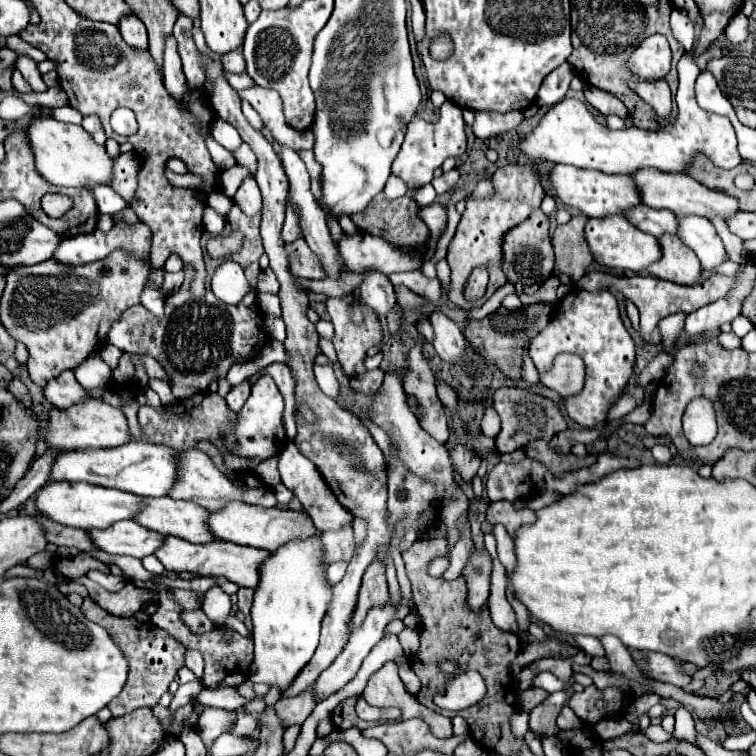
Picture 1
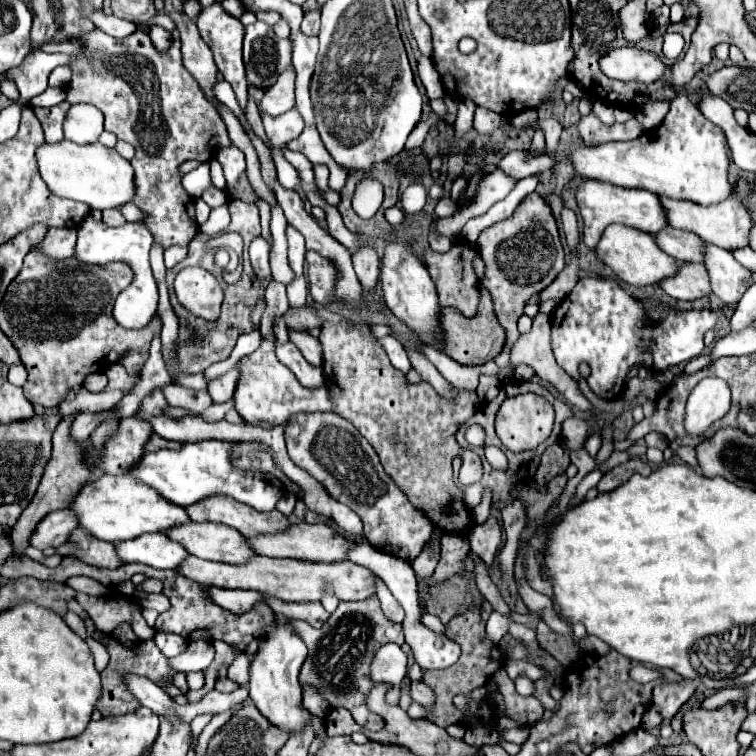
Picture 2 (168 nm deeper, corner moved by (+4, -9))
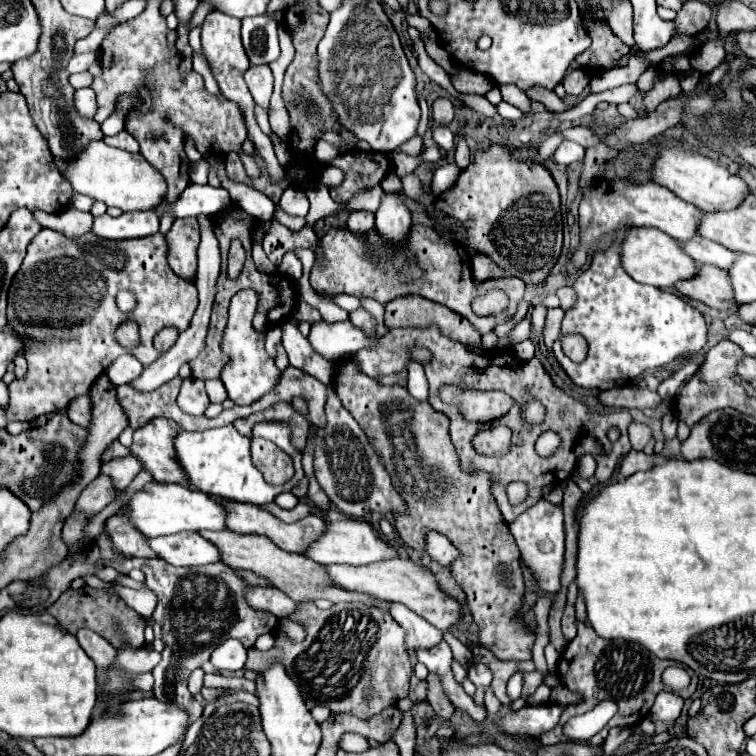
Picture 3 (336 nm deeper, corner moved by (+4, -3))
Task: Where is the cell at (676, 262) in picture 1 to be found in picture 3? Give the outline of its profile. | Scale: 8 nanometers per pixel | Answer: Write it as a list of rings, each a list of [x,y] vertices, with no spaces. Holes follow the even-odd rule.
[[[703,264],[691,280],[679,280],[675,284],[675,290],[691,300],[699,300],[717,310],[727,310],[735,306],[727,272],[711,264]]]

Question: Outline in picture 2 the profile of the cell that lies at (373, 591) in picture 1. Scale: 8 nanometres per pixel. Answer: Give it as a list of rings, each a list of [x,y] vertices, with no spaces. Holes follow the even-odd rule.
[[[373,596],[363,602],[341,602],[331,614],[331,618],[325,622],[325,626],[321,626],[319,630],[311,628],[307,622],[301,620],[295,620],[293,628],[297,630],[297,634],[301,634],[309,650],[305,666],[301,666],[299,674],[303,688],[313,686],[317,694],[321,694],[329,702],[329,706],[347,708],[353,714],[355,722],[363,728],[381,730],[385,726],[383,718],[379,714],[369,712],[365,704],[369,690],[373,690],[375,686],[375,682],[369,678],[369,662],[385,642],[395,642],[403,646],[403,626],[391,622],[379,608],[377,598]]]

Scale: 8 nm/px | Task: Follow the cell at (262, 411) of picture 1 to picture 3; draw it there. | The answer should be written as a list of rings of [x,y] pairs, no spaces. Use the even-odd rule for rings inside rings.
[[[253,290],[237,292],[229,304],[229,322],[227,322],[223,344],[221,344],[223,352],[229,356],[229,362],[221,372],[221,380],[227,388],[229,398],[241,406],[261,400],[265,394],[269,394],[277,386],[281,378],[281,370],[275,366],[273,356],[269,356],[265,350],[265,332],[257,332],[251,326],[255,310],[257,310],[257,294]]]

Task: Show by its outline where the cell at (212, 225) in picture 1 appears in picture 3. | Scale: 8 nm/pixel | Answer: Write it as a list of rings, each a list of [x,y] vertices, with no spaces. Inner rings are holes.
[[[189,184],[185,192],[179,196],[177,202],[161,202],[155,212],[161,216],[165,212],[171,212],[175,218],[185,218],[185,216],[213,216],[225,208],[231,206],[231,196],[225,188],[213,188],[209,184],[199,186],[199,184]]]

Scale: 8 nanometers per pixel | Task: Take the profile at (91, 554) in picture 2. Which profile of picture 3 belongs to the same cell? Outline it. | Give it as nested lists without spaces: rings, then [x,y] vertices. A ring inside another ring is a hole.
[[[111,516],[105,522],[105,530],[107,530],[109,540],[113,544],[113,550],[117,554],[123,554],[123,556],[143,556],[143,558],[155,556],[149,550],[149,546],[145,544],[147,538],[143,538],[139,532],[133,532],[133,528],[129,528],[129,524],[125,524],[121,520],[121,516]]]

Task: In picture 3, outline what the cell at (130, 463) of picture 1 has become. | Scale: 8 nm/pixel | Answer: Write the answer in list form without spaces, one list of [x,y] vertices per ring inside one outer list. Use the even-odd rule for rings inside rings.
[[[263,422],[263,424],[255,424],[253,430],[255,430],[255,436],[275,442],[285,454],[289,454],[293,458],[295,476],[289,482],[285,482],[283,486],[269,486],[263,480],[263,474],[251,462],[251,454],[249,454],[251,438],[241,436],[233,426],[223,426],[223,428],[215,428],[215,430],[203,430],[203,432],[181,430],[173,438],[175,458],[187,476],[187,484],[191,484],[195,490],[209,494],[209,496],[227,498],[227,500],[235,500],[235,502],[249,502],[249,504],[257,504],[257,506],[269,504],[275,500],[277,494],[291,490],[303,478],[303,468],[301,468],[301,452],[297,452],[289,442],[289,426],[283,422],[269,422],[269,424]]]

